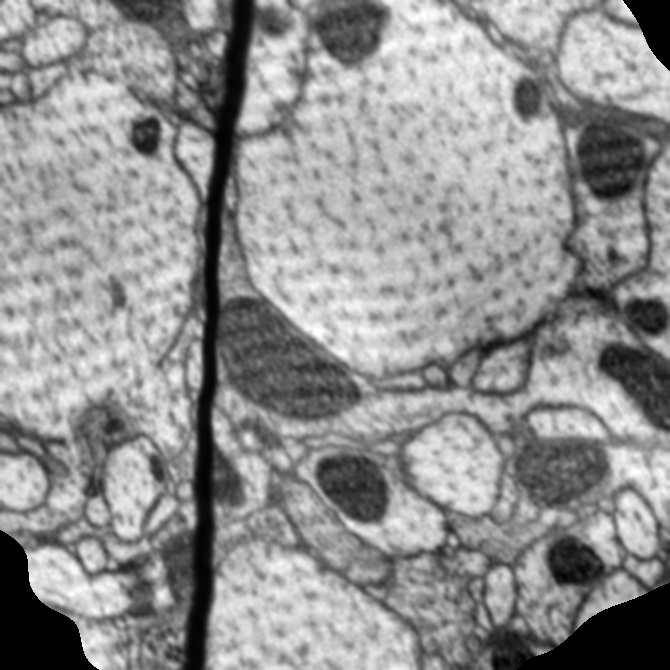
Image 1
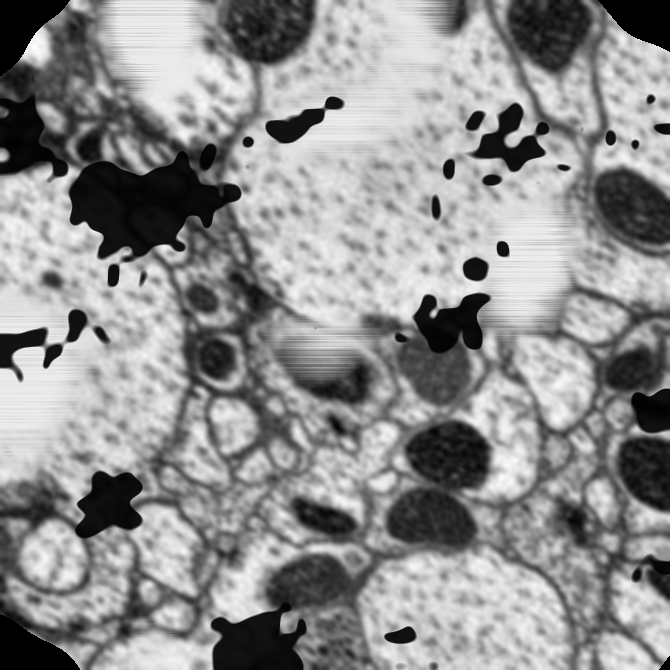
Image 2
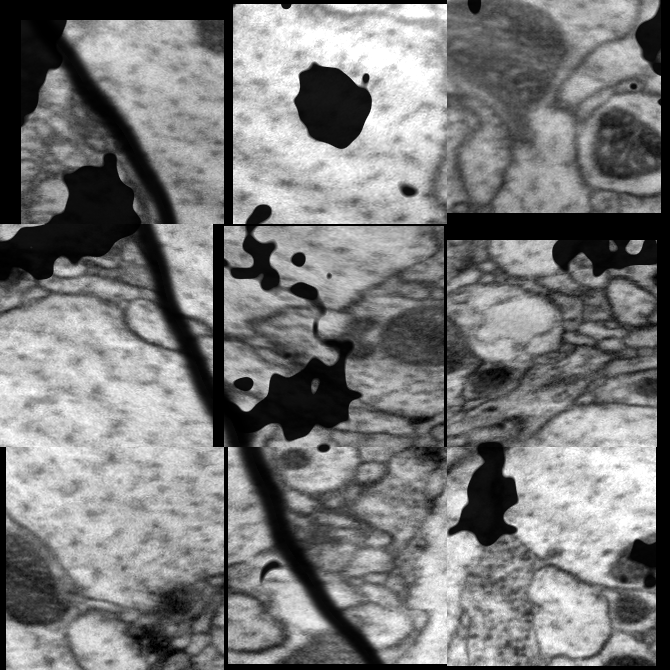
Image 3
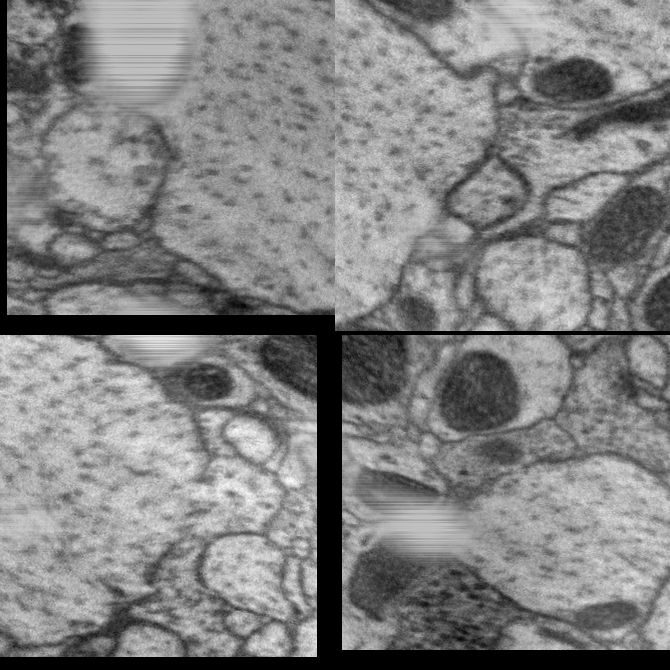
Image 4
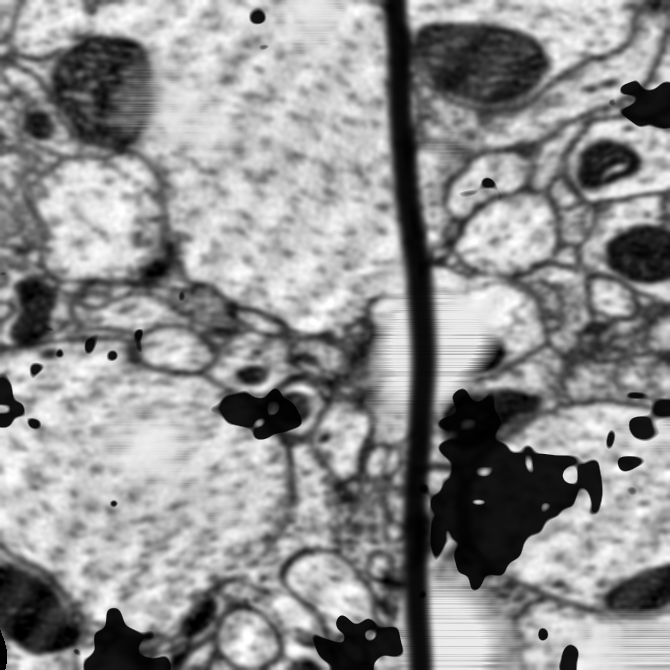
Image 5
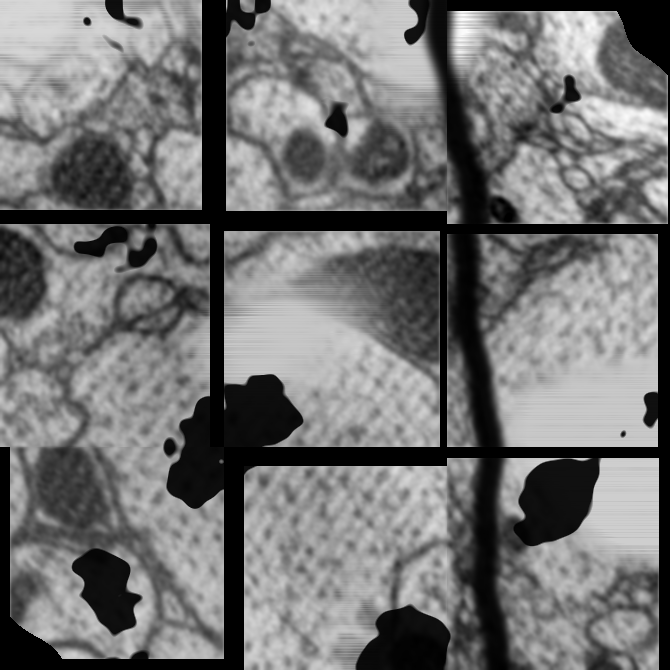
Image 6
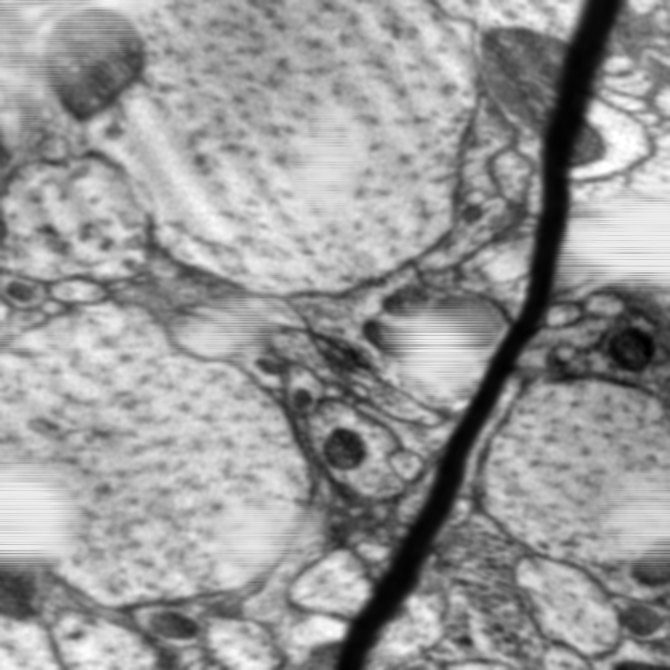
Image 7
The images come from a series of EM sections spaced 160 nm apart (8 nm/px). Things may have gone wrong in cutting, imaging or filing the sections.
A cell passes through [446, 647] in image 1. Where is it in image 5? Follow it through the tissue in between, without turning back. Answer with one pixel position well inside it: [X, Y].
[650, 381]

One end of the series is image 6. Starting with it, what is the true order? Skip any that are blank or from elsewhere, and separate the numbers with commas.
6, 1, 4, 2, 5, 3, 7

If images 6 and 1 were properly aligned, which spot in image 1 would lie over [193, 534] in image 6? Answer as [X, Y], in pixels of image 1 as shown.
[490, 138]

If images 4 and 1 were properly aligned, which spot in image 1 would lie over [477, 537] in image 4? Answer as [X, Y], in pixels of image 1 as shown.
[244, 582]

